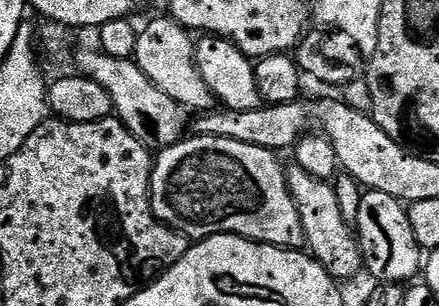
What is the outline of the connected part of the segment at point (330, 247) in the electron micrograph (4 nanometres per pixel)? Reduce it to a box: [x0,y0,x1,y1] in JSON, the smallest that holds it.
[286,165,364,281]

